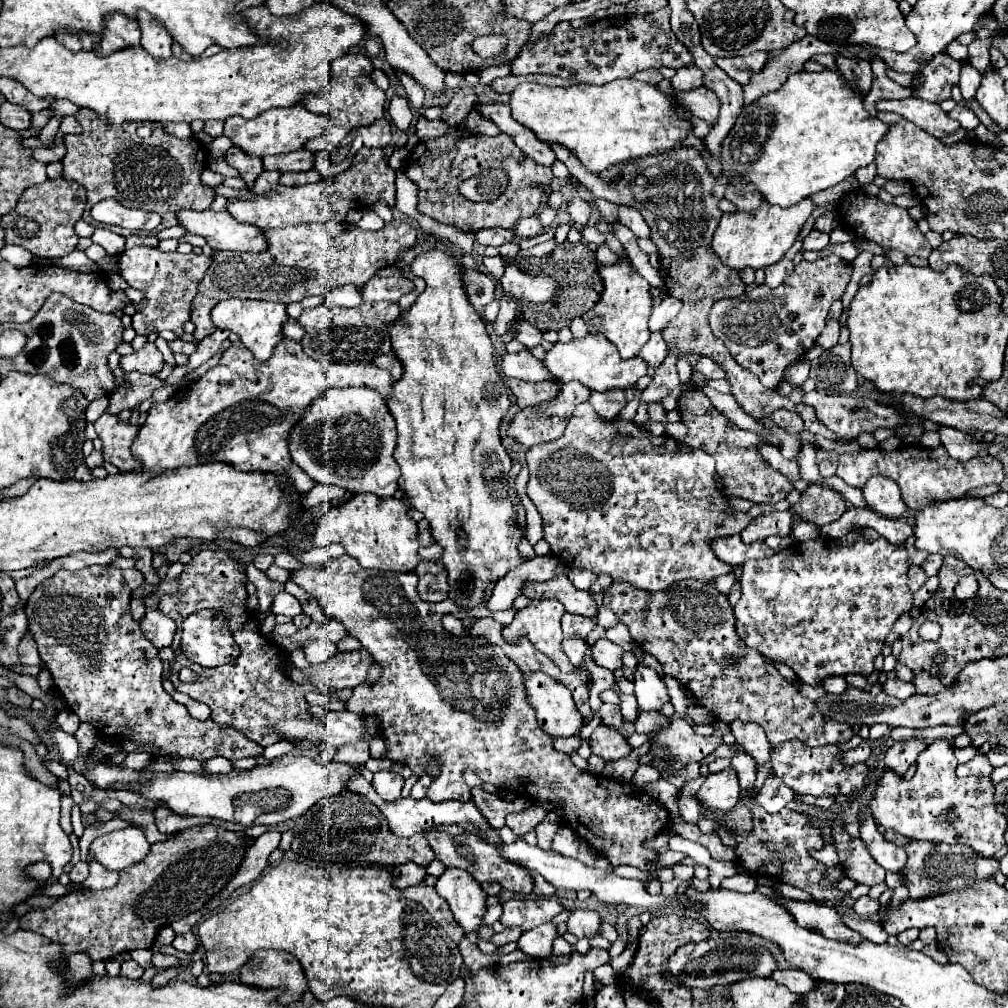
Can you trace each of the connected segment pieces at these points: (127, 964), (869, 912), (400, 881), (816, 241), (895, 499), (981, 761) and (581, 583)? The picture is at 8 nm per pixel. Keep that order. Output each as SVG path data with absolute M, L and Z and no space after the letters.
M124 961L122 969L120 969L120 977L128 977L128 979L140 979L144 973L144 969L136 963L136 961Z
M868 895L866 897L860 897L860 899L856 899L856 903L854 903L854 913L860 917L860 919L870 919L870 917L874 917L878 911L880 911L880 903L876 901L876 899L870 899Z
M408 861L404 865L396 865L392 875L394 875L394 885L398 885L398 889L404 889L404 887L422 883L422 879L426 877L426 871L424 871L424 867Z
M812 229L810 233L808 233L808 237L804 239L804 249L808 251L820 251L820 249L824 249L826 245L828 245L828 241L830 241L830 237L828 237L828 233L822 233L822 231L816 231L816 229Z
M872 477L864 485L862 493L868 507L884 517L898 519L908 513L908 507L904 505L904 499L900 497L898 485L892 483L888 477Z
M976 755L972 761L964 763L964 765L958 765L956 769L956 775L958 777L968 777L968 775L976 775L976 777L990 777L992 773L992 765L988 761L986 755Z
M570 569L568 579L574 583L574 587L578 589L590 589L590 585L598 579L598 575L594 575L592 571L584 571L584 569Z

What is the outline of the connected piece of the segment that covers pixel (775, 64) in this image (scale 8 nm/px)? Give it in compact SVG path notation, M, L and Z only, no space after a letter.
M802 37L794 45L790 45L782 55L776 55L770 59L766 69L752 77L748 85L744 85L744 103L750 105L758 97L762 97L768 91L778 89L790 73L796 73L802 69L802 65L816 53L836 53L838 47L828 45L826 41L820 41L818 37Z

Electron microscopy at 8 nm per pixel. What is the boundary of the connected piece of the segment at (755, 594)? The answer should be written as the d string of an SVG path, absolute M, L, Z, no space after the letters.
M868 527L852 529L840 539L818 537L792 547L772 557L744 563L740 577L742 597L734 607L740 639L766 659L786 663L800 681L810 685L820 685L824 677L832 675L856 673L868 677L874 671L874 659L882 653L892 623L912 609L912 593L906 585L906 573L912 563L908 561L906 547L892 545Z

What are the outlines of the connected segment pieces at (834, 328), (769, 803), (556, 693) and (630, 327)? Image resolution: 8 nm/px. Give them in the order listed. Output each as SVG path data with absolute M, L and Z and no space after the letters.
M836 301L830 309L830 315L828 315L828 321L826 321L826 327L824 331L820 333L818 337L818 345L824 347L824 349L832 349L838 339L840 339L840 323L838 323L838 317L842 313L842 301Z
M770 775L766 779L766 783L762 785L762 789L756 795L756 801L768 811L768 813L778 813L780 809L784 809L792 799L796 797L796 793L792 793L792 789L788 789L776 775Z
M524 673L524 691L536 711L538 725L548 735L574 735L580 731L584 719L578 713L572 693L566 685L552 681L544 673Z
M626 255L618 257L616 265L600 265L598 273L602 277L604 291L600 295L600 301L588 313L582 315L582 319L588 325L588 333L606 335L616 345L622 359L636 357L642 345L650 337L648 317L652 313L652 305L650 305L652 285L630 267L630 259Z

